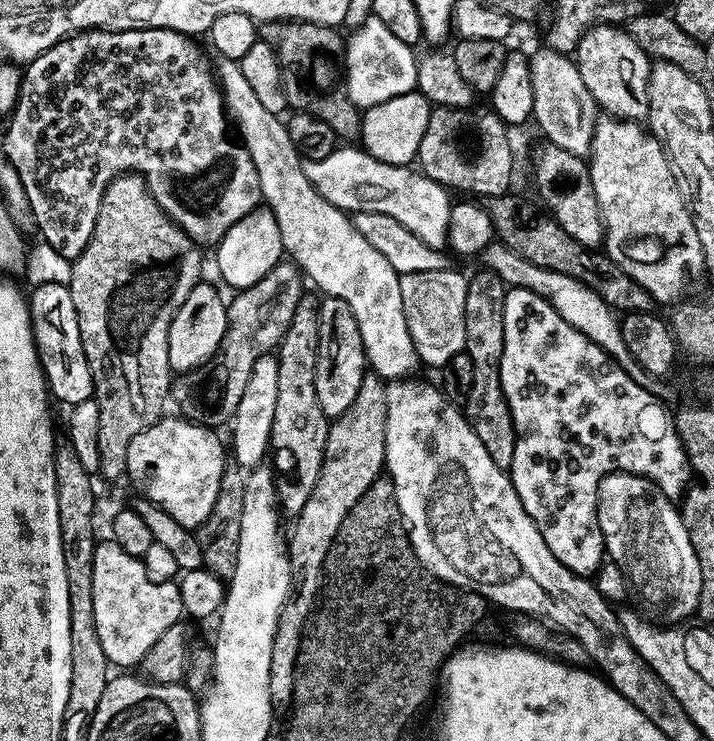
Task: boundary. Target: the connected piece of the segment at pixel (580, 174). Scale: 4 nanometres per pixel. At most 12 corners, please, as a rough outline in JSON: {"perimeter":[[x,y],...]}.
{"perimeter":[[541,143],[536,188],[562,230],[596,250],[604,219],[583,156]]}

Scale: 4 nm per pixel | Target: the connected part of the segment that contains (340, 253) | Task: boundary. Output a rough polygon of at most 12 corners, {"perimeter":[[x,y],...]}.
{"perimeter":[[239,63],[218,83],[287,259],[354,310],[371,371],[420,355],[401,273],[326,202]]}

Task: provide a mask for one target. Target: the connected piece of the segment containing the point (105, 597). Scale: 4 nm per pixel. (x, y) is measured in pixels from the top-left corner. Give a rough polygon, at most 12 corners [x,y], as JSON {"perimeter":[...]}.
{"perimeter":[[111,538],[94,550],[94,626],[128,670],[181,619],[156,584]]}

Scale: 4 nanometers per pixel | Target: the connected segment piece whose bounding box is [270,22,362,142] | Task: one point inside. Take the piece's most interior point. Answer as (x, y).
(312, 54)

